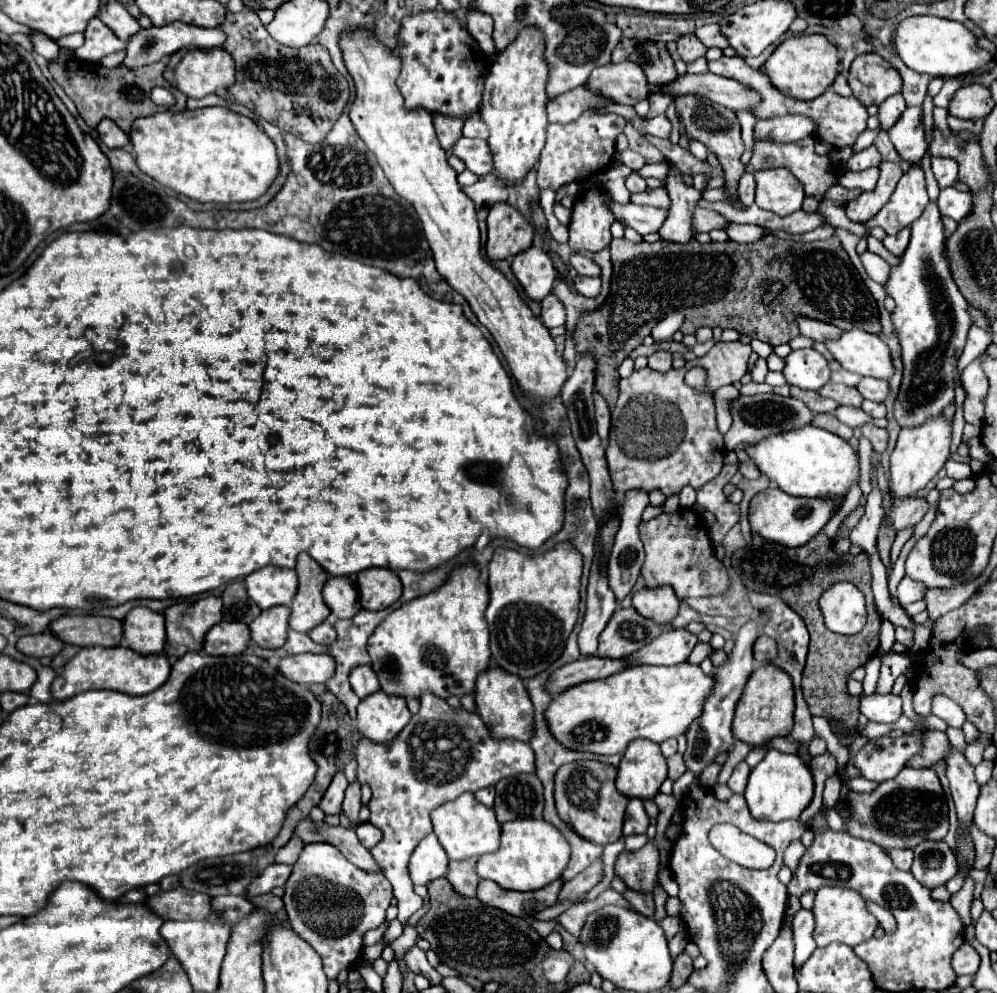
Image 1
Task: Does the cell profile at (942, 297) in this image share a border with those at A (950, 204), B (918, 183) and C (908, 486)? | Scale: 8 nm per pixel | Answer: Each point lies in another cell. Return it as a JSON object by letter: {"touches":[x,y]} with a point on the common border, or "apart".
{"A":{"touches":[938,208]},"B":{"touches":[920,215]},"C":{"touches":[922,423]}}

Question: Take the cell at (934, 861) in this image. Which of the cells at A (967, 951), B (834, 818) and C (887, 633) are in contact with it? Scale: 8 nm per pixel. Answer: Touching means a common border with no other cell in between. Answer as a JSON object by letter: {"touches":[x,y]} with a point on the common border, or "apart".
{"A":"apart","B":"apart","C":"apart"}

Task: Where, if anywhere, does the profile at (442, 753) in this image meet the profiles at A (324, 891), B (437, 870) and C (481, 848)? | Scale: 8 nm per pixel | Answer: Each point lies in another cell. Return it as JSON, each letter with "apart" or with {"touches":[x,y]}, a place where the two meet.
{"A":{"touches":[389,883]},"B":{"touches":[411,856]},"C":{"touches":[444,803]}}

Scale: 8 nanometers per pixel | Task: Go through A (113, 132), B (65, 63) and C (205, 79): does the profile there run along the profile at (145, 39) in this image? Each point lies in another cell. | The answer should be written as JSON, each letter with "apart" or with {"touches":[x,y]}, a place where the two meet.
{"A":"apart","B":{"touches":[143,64]},"C":{"touches":[194,47]}}

